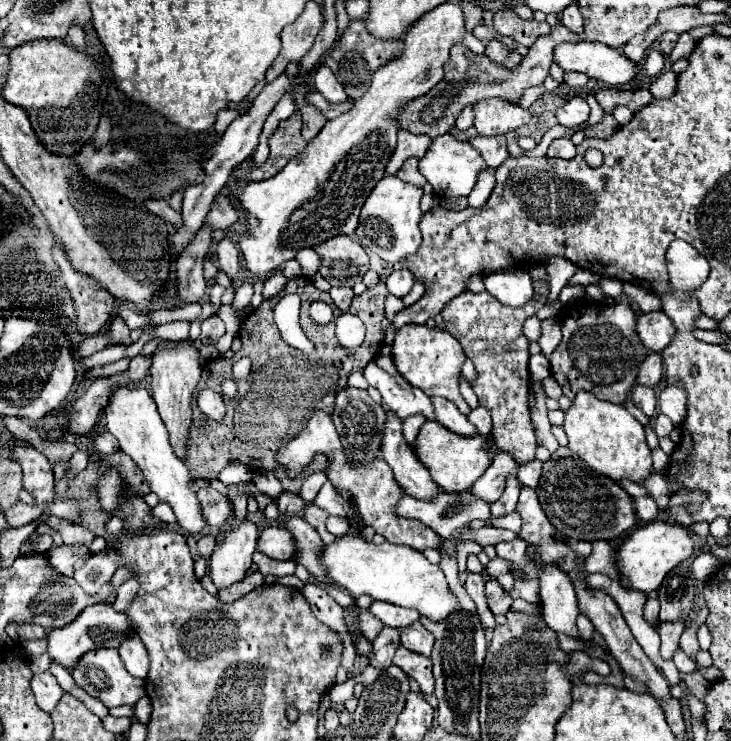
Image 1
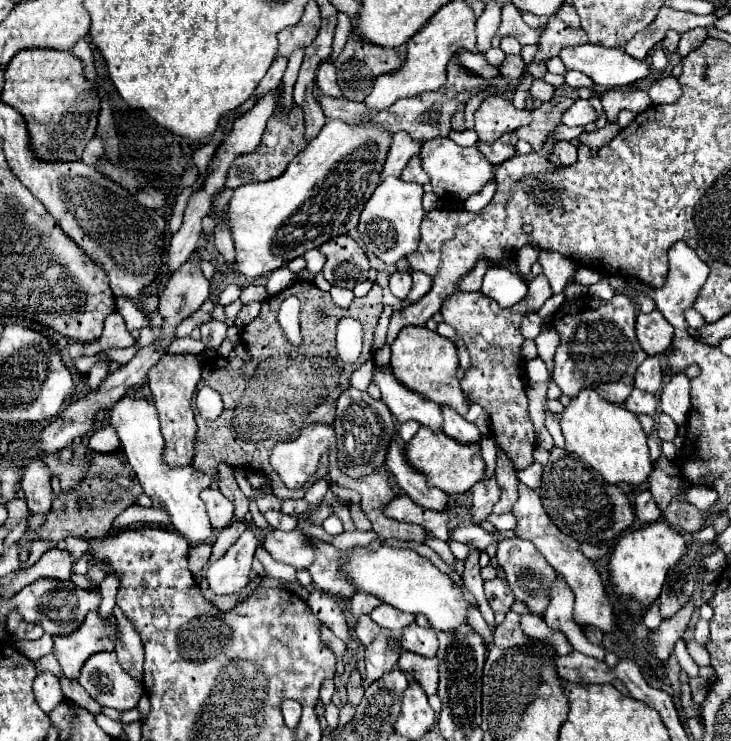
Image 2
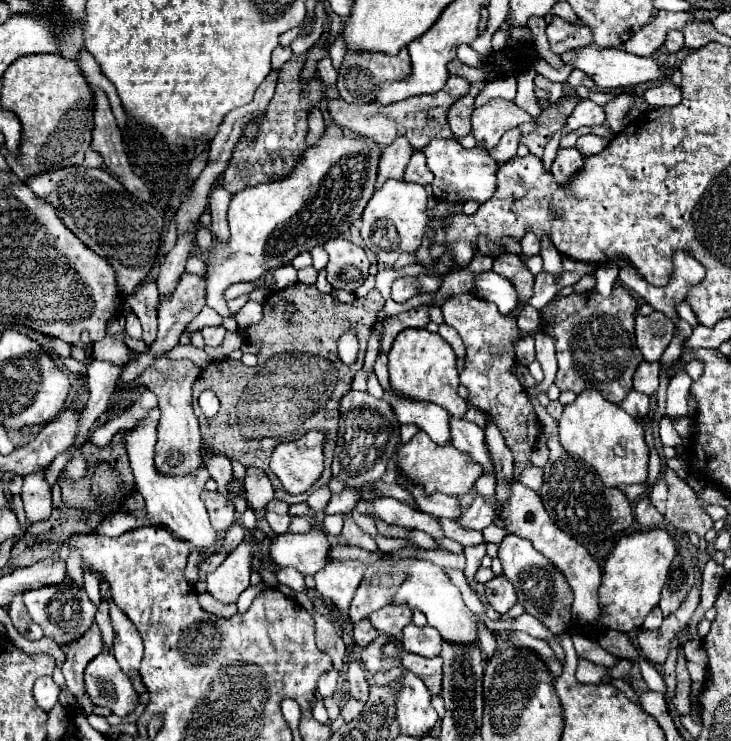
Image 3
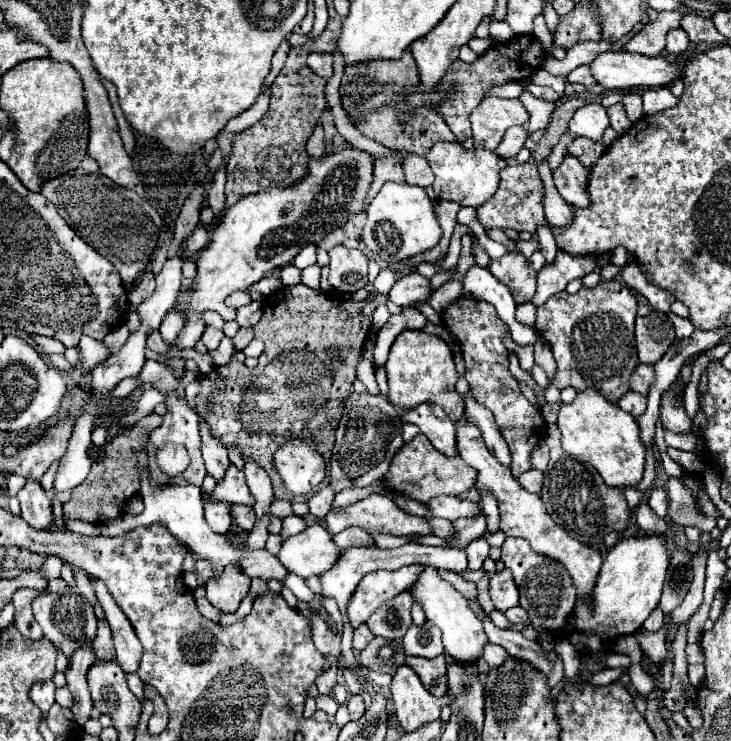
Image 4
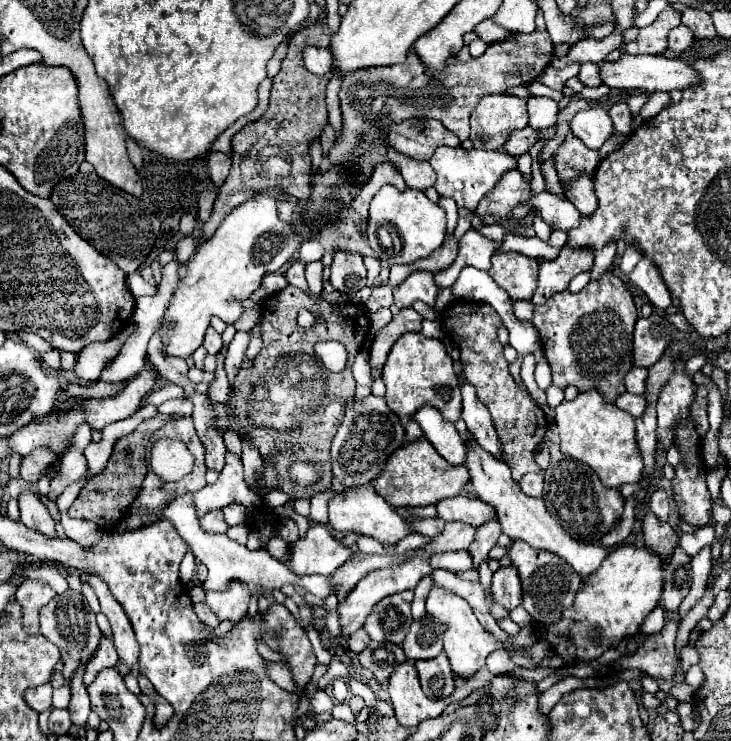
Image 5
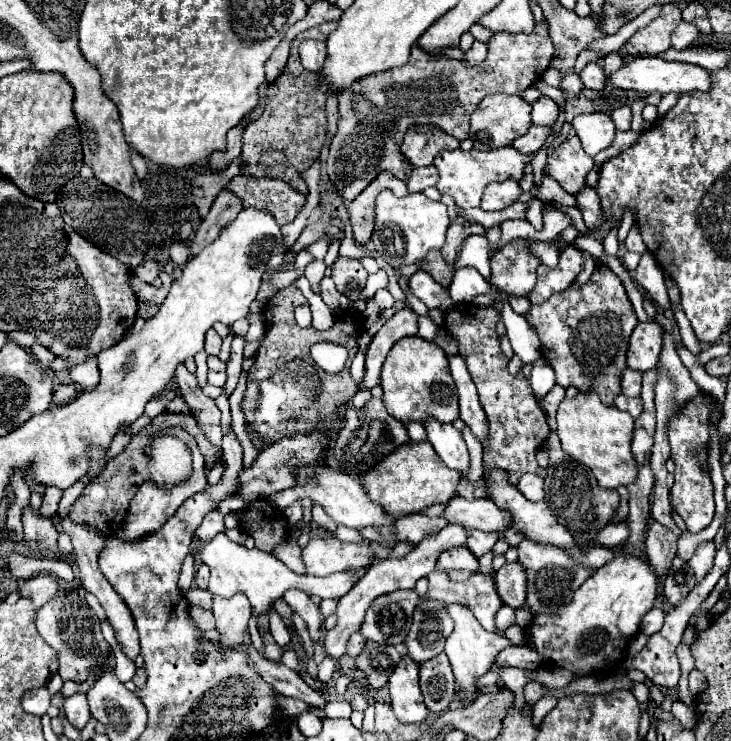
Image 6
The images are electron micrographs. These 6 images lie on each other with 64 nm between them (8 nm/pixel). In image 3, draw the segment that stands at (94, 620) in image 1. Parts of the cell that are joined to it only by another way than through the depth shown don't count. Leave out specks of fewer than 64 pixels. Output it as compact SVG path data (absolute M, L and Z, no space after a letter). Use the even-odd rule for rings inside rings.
M92 622L92 628L80 636L80 640L74 640L68 644L68 648L62 648L66 660L62 664L62 672L66 676L66 686L68 690L76 696L76 710L82 714L92 712L92 702L84 690L84 668L92 660L92 656L98 656L104 652L106 646L100 636L100 628L96 622Z

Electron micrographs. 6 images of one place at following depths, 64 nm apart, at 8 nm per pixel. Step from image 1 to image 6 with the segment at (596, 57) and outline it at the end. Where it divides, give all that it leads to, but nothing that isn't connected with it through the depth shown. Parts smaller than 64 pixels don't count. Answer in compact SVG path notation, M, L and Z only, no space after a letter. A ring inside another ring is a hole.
M638 56L630 62L624 62L622 68L614 74L608 76L608 82L616 88L624 88L624 90L638 90L638 92L646 92L646 94L668 94L668 92L692 92L692 90L708 90L710 88L710 76L704 68L694 66L694 64L686 64L686 62L668 62L662 58L652 58L652 56Z

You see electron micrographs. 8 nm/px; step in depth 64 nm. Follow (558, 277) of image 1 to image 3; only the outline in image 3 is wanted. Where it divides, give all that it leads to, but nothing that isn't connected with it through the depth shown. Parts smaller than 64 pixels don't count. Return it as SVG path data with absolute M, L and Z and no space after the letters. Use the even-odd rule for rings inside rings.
M542 240L542 250L540 250L540 256L544 260L544 270L552 276L560 276L564 270L562 270L562 256L560 252L556 252L556 248L548 242L548 240Z

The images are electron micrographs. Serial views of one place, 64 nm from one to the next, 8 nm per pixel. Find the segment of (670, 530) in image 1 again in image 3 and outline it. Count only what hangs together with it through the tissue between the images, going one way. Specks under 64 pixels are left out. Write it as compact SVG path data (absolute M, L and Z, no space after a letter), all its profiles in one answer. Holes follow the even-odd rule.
M650 528L644 532L622 536L604 564L604 576L600 586L600 606L604 612L604 620L600 620L602 628L612 628L620 632L640 628L646 614L658 604L660 590L676 556L678 542L664 528Z

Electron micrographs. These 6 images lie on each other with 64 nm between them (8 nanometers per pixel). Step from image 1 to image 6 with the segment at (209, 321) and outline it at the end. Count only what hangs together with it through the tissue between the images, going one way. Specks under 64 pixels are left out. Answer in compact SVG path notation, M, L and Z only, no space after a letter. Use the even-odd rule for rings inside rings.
M210 328L210 330L206 332L206 346L204 346L204 350L206 350L208 354L218 356L218 352L220 352L220 344L222 344L222 338L216 334L214 328Z

